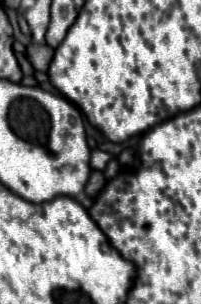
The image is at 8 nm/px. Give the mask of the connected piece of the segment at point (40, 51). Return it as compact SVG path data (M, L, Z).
M29 45L27 55L37 71L47 71L53 61L53 49L49 45Z

